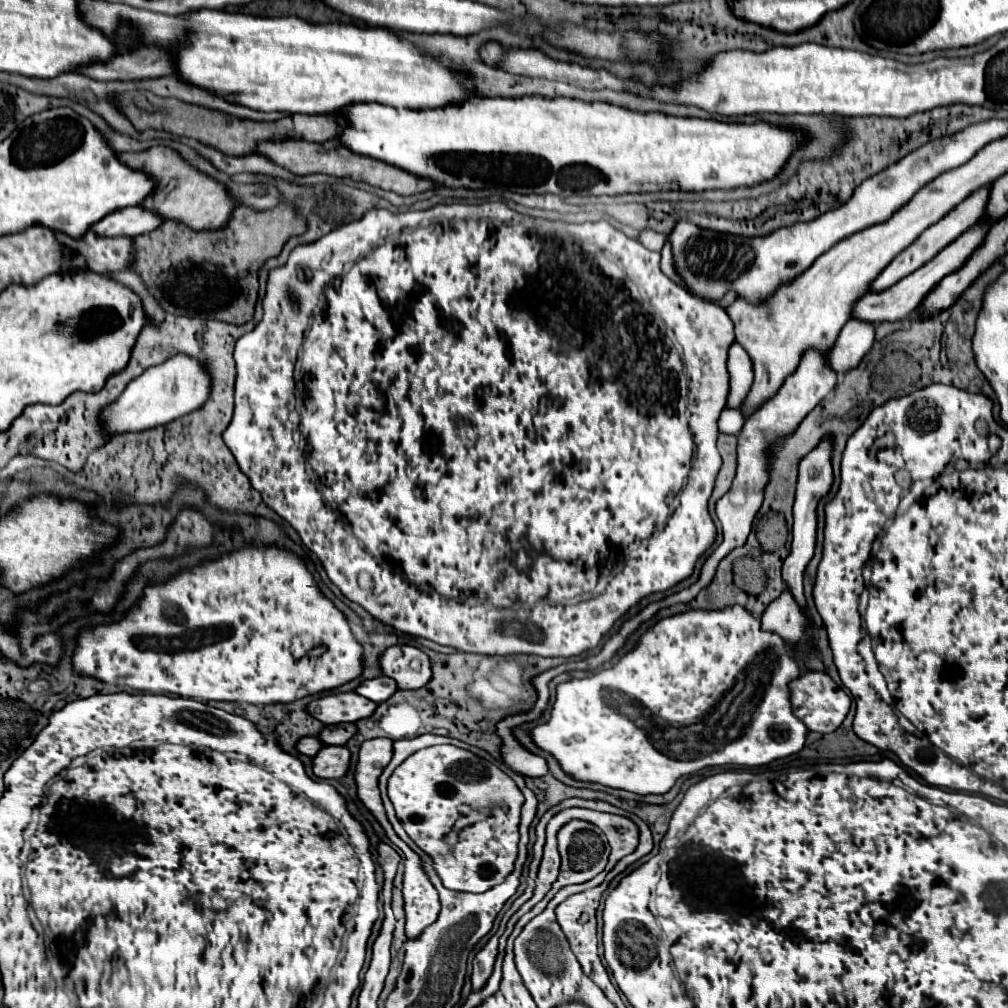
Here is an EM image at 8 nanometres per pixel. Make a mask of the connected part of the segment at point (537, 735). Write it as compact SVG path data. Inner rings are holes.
M740 605L722 609L722 611L686 611L668 619L658 621L652 629L648 629L640 643L636 645L634 651L624 655L614 667L600 669L584 679L572 679L568 683L558 685L556 689L556 703L552 707L552 717L546 725L534 727L532 729L532 739L538 747L544 751L550 751L562 765L566 773L570 773L574 779L580 781L592 781L592 783L602 783L606 787L614 789L626 789L638 795L648 795L648 793L666 793L670 787L676 783L678 777L690 775L698 769L704 767L714 767L714 765L746 765L746 767L758 767L766 765L774 759L788 757L792 753L798 753L804 747L806 739L806 725L798 721L792 715L790 709L790 693L788 693L788 683L800 675L798 663L792 659L790 647L774 633L762 631L760 621L752 617L746 609Z

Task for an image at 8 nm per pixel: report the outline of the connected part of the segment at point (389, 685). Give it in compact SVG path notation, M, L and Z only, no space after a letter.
M382 675L382 677L378 677L378 679L364 681L364 683L356 689L358 695L362 695L362 697L374 701L374 703L382 703L382 701L390 699L396 691L398 691L398 687L396 687L394 681L390 681L390 677L386 677L386 675Z

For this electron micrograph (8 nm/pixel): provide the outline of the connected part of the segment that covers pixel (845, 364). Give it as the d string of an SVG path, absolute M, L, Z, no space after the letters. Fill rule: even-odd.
M850 319L842 327L836 343L828 353L828 363L832 365L832 369L838 373L846 373L854 369L872 347L876 333L874 329L876 325L870 325L868 321Z

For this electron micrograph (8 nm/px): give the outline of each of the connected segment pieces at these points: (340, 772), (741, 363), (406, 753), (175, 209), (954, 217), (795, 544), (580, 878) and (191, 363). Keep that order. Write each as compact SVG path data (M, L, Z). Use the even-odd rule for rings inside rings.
M326 745L314 757L314 775L322 779L340 779L348 773L350 751L346 747Z
M734 343L728 353L728 373L730 373L730 395L728 395L728 407L740 407L742 401L748 395L748 389L752 385L752 361L748 353Z
M424 733L424 735L418 735L418 737L412 737L412 739L400 739L400 741L394 741L394 757L392 761L388 763L388 767L384 769L384 773L380 775L380 789L386 789L386 783L392 775L392 771L404 761L408 759L412 753L416 753L418 749L424 749L424 747L432 747L432 745L442 745L442 743L452 743L452 745L464 745L462 741L458 739L452 739L452 737L444 737L444 735L432 735L432 733Z
M152 147L142 153L122 153L118 155L118 161L126 163L134 171L146 169L146 175L150 175L156 181L156 189L140 203L140 207L154 209L154 213L158 213L164 221L182 221L182 225L194 231L220 229L226 225L234 209L234 201L230 199L226 189L214 179L188 167L172 149ZM176 179L178 179L178 197L176 197Z
M986 185L986 189L978 189L978 193L972 193L970 197L966 197L966 201L958 203L946 217L942 217L942 221L938 221L938 225L932 225L930 229L926 229L926 233L922 233L906 251L902 251L882 273L880 277L872 283L872 291L882 291L882 289L888 289L892 287L896 281L900 281L902 277L914 273L918 267L922 267L926 261L930 261L940 249L944 249L948 243L952 243L958 235L962 235L970 225L974 225L978 219L984 217L986 213L986 201L990 199L990 189L992 185Z
M824 437L824 439L816 445L816 449L812 449L812 451L800 461L800 467L798 467L798 487L796 487L794 527L792 527L794 541L792 541L790 555L786 557L784 567L782 567L782 579L784 579L786 587L792 591L792 595L796 597L796 601L798 601L802 607L806 605L806 601L804 601L804 591L802 591L802 573L804 573L808 561L812 559L814 547L816 547L816 531L818 531L818 513L816 513L816 507L818 507L818 501L828 495L828 491L830 491L830 487L832 487L832 481L834 481L834 475L832 475L832 453L830 453L830 449L832 449L830 437Z
M574 819L574 821L568 821L568 823L562 827L562 831L558 833L558 851L560 851L560 857L562 857L562 867L560 867L558 879L554 881L554 885L552 885L552 889L546 893L546 897L544 897L540 903L536 903L536 905L530 909L530 913L526 913L526 915L518 921L516 931L522 929L532 917L536 917L538 913L542 913L544 907L546 907L546 903L554 897L554 893L556 893L560 887L572 885L572 883L584 883L584 881L592 879L594 875L598 875L600 871L604 871L606 861L608 861L608 855L610 855L610 845L608 845L608 841L606 841L606 835L604 835L596 825L590 825L590 823L580 821L580 819Z
M176 353L170 361L146 369L140 377L130 381L120 399L102 411L102 427L106 433L126 433L144 431L150 427L166 425L190 411L200 409L206 399L210 399L210 373L206 373L202 361L186 357L186 353Z

